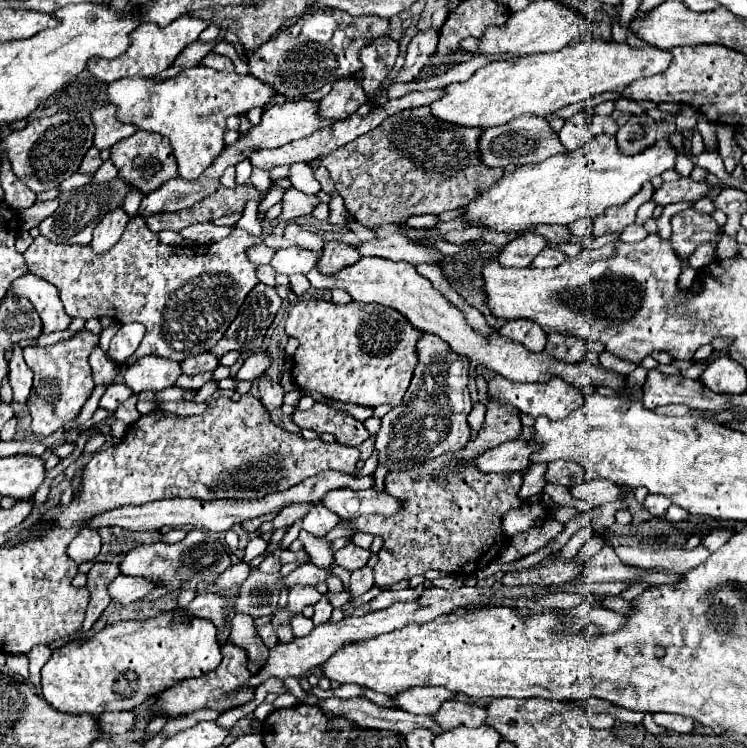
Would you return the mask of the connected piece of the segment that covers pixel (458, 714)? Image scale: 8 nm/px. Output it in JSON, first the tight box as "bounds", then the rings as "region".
{"bounds":[432,699,486,731],"region":[[[450,699],[450,701],[444,701],[442,707],[432,717],[442,731],[450,731],[458,725],[480,727],[480,725],[484,725],[484,715],[486,715],[486,711],[478,705],[460,703],[460,701]]]}

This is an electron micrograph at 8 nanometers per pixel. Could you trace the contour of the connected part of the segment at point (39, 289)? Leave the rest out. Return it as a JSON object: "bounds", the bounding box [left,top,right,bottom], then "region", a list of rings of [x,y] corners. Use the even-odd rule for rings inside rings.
{"bounds":[6,273,70,333],"region":[[[32,273],[22,275],[20,279],[16,279],[16,283],[12,283],[6,291],[8,297],[16,295],[16,297],[26,297],[38,311],[44,331],[42,333],[52,333],[52,331],[64,331],[70,325],[70,317],[66,315],[58,291],[52,283],[48,283],[46,279],[38,279]]]}

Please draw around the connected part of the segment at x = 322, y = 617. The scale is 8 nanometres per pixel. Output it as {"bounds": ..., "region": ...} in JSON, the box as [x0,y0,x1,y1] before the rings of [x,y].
{"bounds":[312,595,333,626],"region":[[[324,595],[321,600],[314,605],[314,615],[312,621],[315,626],[323,625],[330,620],[333,606]]]}

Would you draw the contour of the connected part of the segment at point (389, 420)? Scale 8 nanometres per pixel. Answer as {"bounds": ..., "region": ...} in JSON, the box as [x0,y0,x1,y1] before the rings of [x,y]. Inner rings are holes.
{"bounds":[376,331,472,471],"region":[[[422,331],[422,337],[416,343],[416,355],[418,365],[414,369],[412,383],[400,407],[382,417],[380,431],[376,435],[376,449],[380,453],[378,463],[384,463],[390,471],[412,471],[444,453],[462,451],[470,441],[466,417],[472,411],[472,403],[464,359],[456,355],[444,339],[428,331]]]}

